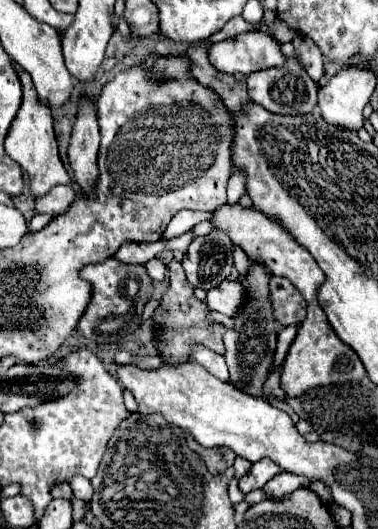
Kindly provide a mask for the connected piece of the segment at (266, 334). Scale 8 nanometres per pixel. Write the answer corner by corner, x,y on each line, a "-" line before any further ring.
257,262
249,264
247,274
239,276
239,284
245,286
247,298
243,306
239,308
239,314
233,316
233,328
225,328
223,332
223,342
225,342
225,362
229,366
229,382
243,390
245,394
265,398
271,406
287,412
293,422
299,421
299,416
293,412
287,400
277,400
275,396
265,396
263,386
271,370
271,362
275,356
275,344
277,344
277,322
271,312
271,300
269,300
269,280
271,272

